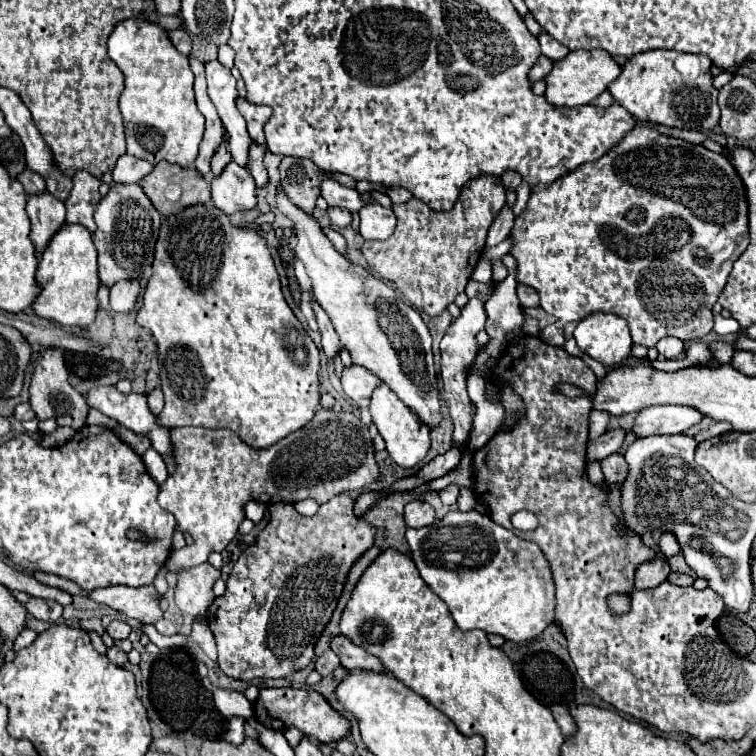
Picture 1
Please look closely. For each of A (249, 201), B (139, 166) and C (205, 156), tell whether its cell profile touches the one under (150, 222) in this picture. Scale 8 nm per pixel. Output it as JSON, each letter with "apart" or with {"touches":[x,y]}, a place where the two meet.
{"A":"apart","B":{"touches":[127,182]},"C":"apart"}

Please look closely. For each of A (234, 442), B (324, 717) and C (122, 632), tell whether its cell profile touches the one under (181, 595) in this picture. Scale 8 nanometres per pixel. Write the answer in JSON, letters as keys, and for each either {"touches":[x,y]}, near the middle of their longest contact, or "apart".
{"A":{"touches":[190,567]},"B":"apart","C":"apart"}

